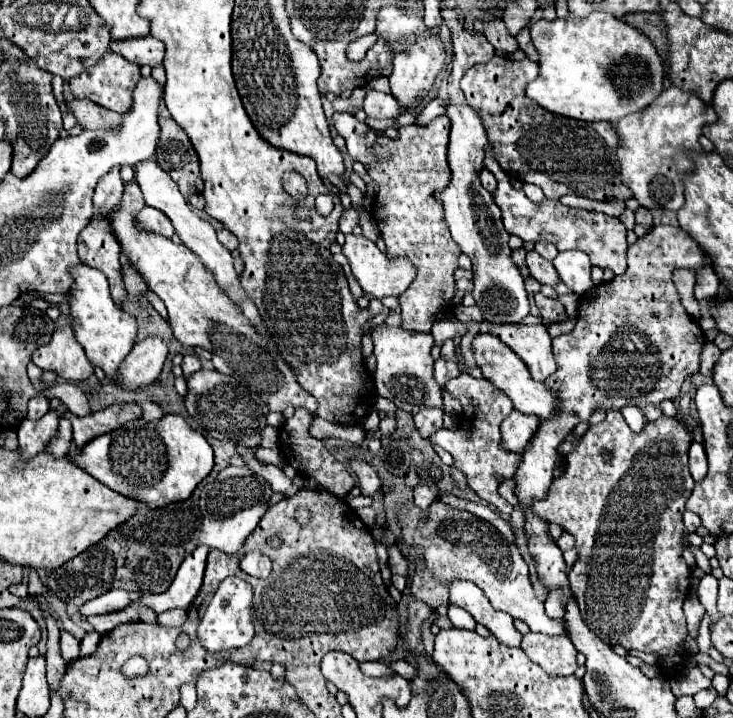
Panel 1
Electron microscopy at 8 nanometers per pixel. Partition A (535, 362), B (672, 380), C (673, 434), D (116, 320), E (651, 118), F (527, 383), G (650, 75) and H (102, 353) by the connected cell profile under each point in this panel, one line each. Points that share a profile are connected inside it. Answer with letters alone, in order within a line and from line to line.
A
B
C
D H
E
F
G

